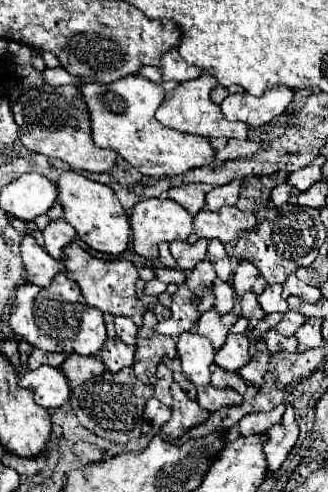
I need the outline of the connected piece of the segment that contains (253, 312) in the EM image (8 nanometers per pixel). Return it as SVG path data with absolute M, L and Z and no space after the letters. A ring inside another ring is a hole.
M247 291L241 297L241 315L249 319L249 329L253 329L265 317L265 313L261 311L261 307L257 303L257 295L253 291Z

